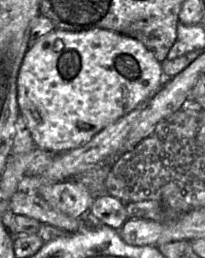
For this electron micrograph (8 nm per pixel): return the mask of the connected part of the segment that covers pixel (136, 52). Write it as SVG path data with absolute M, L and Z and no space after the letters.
M55 28L27 50L17 78L17 103L19 113L25 118L27 127L36 147L46 152L60 154L73 150L90 141L104 128L113 124L153 97L165 83L166 77L163 73L162 63L158 62L153 54L138 40L106 29L91 29L72 32Z

